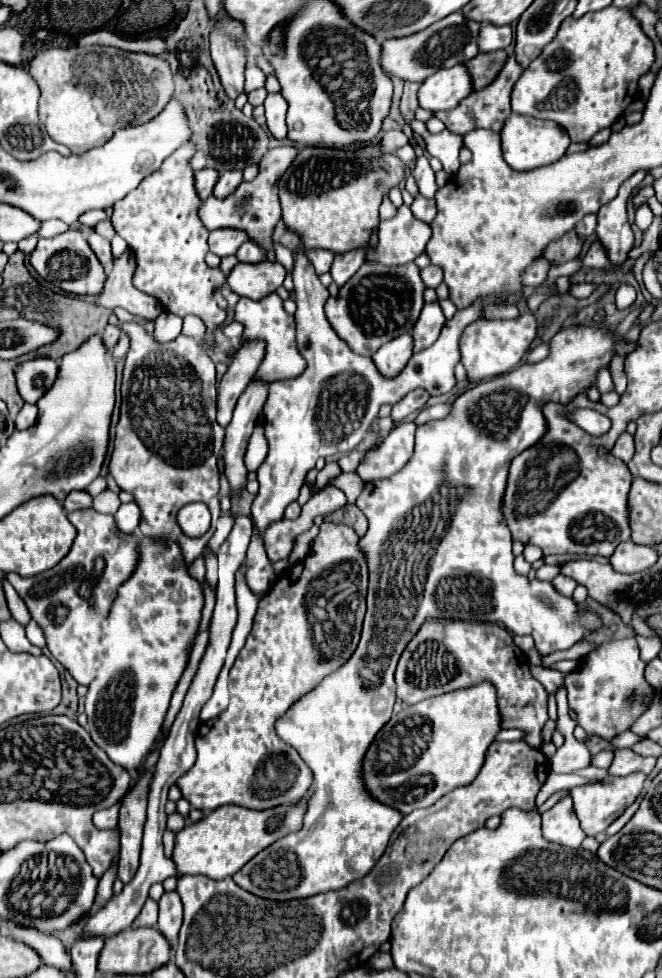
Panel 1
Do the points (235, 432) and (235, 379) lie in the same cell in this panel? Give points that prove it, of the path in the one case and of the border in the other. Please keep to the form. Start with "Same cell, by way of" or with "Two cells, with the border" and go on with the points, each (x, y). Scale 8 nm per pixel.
Two cells, with the border (225, 428), (232, 420), (240, 395), (244, 393), (246, 387), (255, 378)

